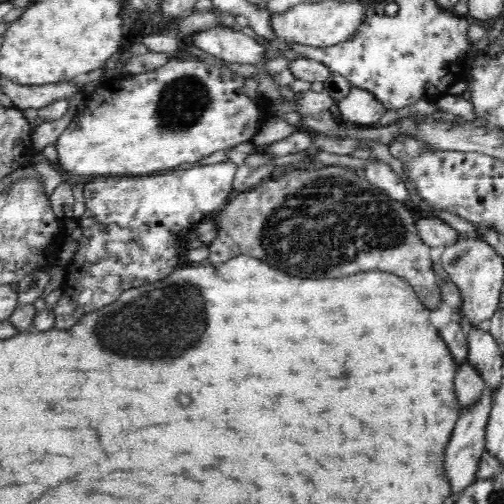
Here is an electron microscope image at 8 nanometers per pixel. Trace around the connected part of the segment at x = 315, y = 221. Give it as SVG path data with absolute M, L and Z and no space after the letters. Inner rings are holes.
M326 166L310 172L294 170L280 178L264 180L258 188L230 198L230 202L214 214L216 238L210 242L210 262L220 266L240 254L248 254L300 278L340 278L366 272L396 274L414 286L420 302L430 310L438 310L442 304L440 280L432 268L430 246L426 246L418 234L416 218L418 214L412 208L390 200L382 188L374 186L366 176L358 176L352 168ZM304 224L312 224L312 234L308 228L300 228ZM350 224L358 234L350 234Z

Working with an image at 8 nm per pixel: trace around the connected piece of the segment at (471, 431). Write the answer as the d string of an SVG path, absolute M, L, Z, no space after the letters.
M484 390L482 400L478 400L476 406L464 410L462 412L464 418L458 418L458 422L456 422L456 428L454 428L450 442L446 446L446 460L444 460L444 470L446 470L446 476L452 486L450 492L454 492L454 494L464 492L470 484L474 484L478 480L476 470L478 470L478 462L480 462L482 452L486 452L484 438L486 438L486 428L490 424L490 414L492 414L492 398L490 398L490 392Z

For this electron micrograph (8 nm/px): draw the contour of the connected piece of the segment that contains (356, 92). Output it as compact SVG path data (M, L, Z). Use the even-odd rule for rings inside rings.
M352 88L350 94L338 104L344 124L348 126L374 126L386 112L386 106L368 90Z

